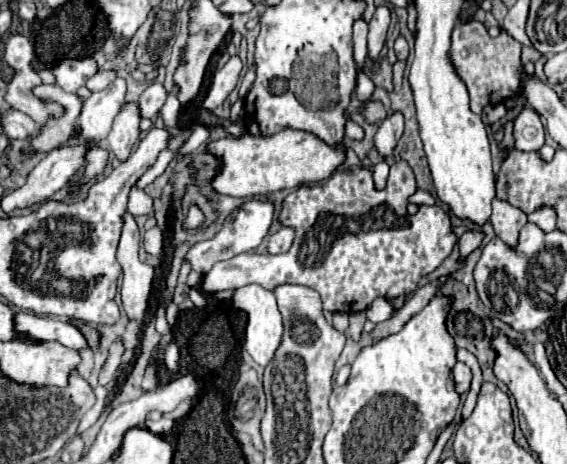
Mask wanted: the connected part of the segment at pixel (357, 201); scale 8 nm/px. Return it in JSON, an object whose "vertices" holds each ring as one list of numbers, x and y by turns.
{"vertices":[[398,160,390,166,388,184,382,190,376,190,372,170,364,166,352,166,340,172,334,172,324,182,302,184,292,190,278,214,280,224,290,226,296,236,292,248,278,256,262,254,240,254,236,258,216,262,202,280,202,292,220,292,236,290,246,284,260,284,268,290,274,290,278,284,302,284,314,288,322,296,324,310,330,312,360,312,366,310,376,298,398,298,416,290,418,282,434,272,452,252,456,244,456,234,452,230,450,214,440,206,420,206,416,214,408,214,408,198,416,192,414,172,408,162]]}

